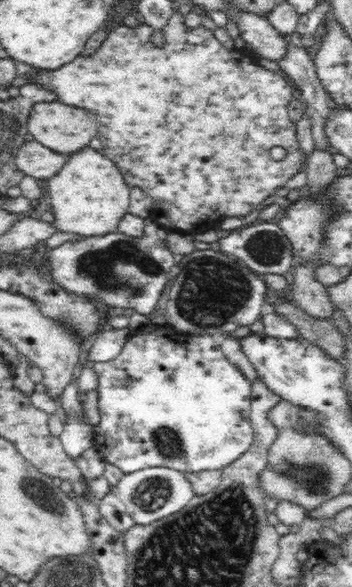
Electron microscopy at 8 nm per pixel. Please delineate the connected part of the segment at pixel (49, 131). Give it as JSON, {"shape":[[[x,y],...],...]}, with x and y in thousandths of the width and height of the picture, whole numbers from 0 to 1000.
{"shape":[[[116,174],[91,184],[74,208],[77,228],[82,235],[111,232],[111,245],[151,259],[199,264],[241,252],[276,232],[276,201],[236,184],[196,184],[173,174]]]}

